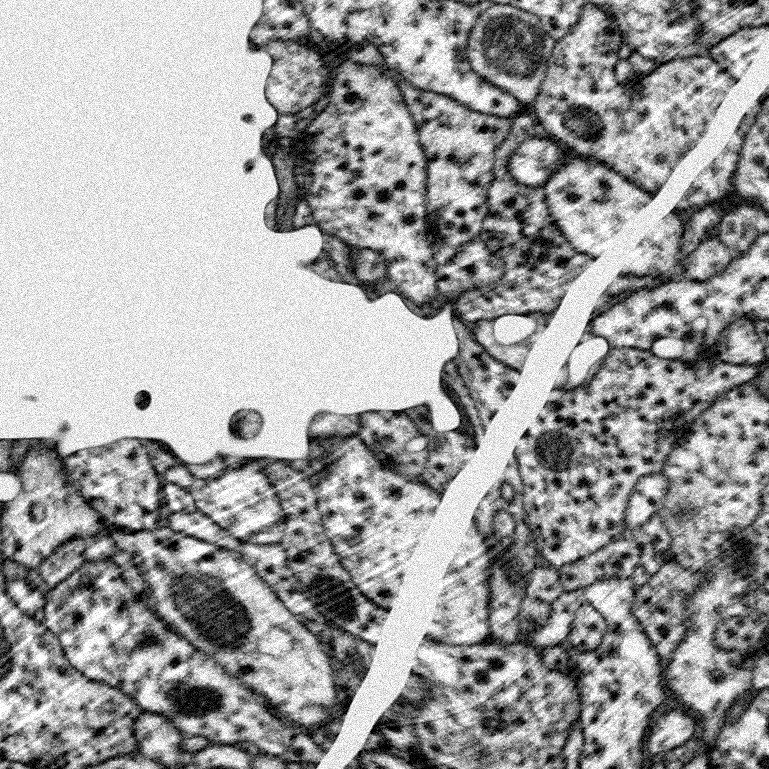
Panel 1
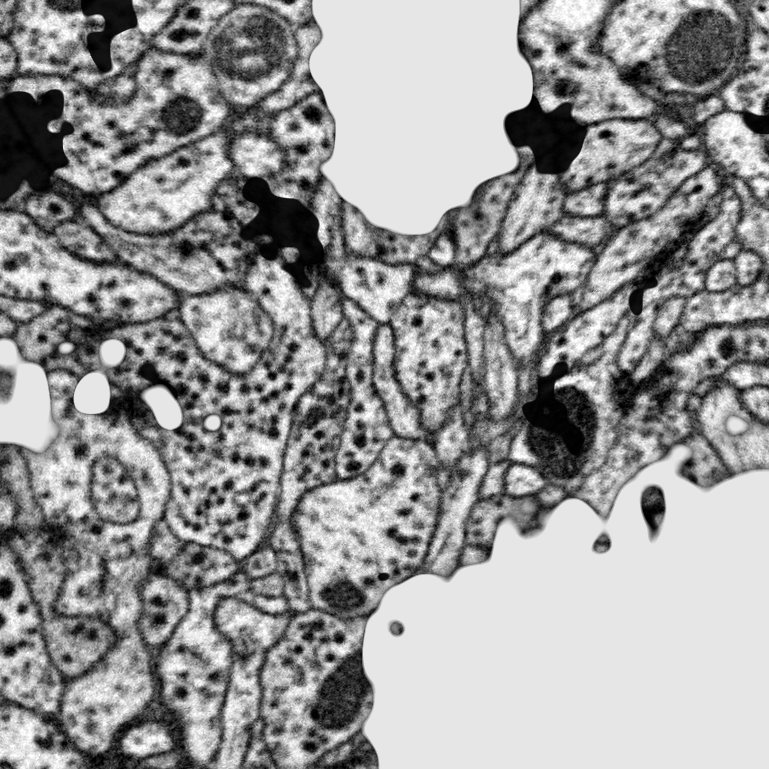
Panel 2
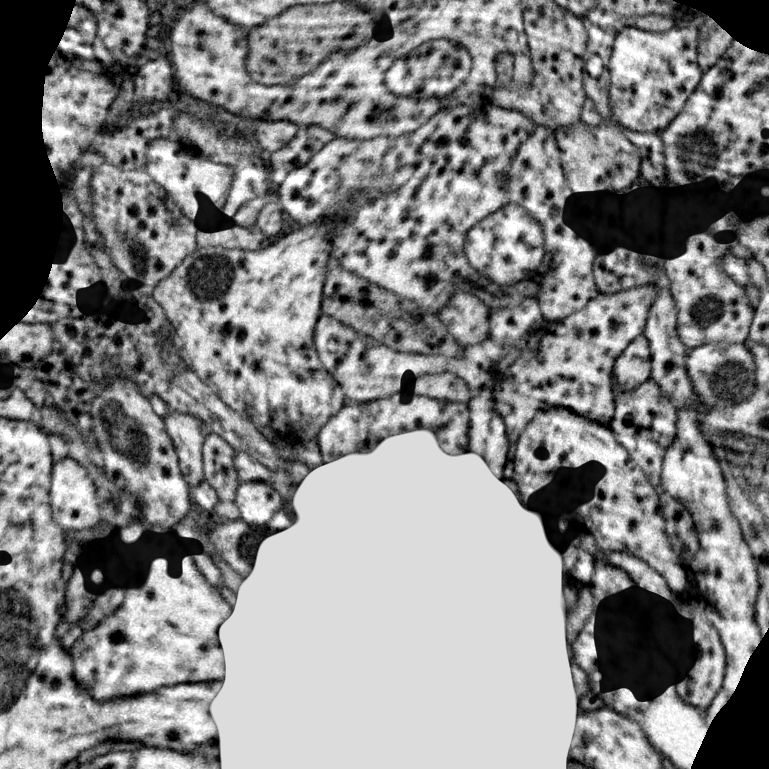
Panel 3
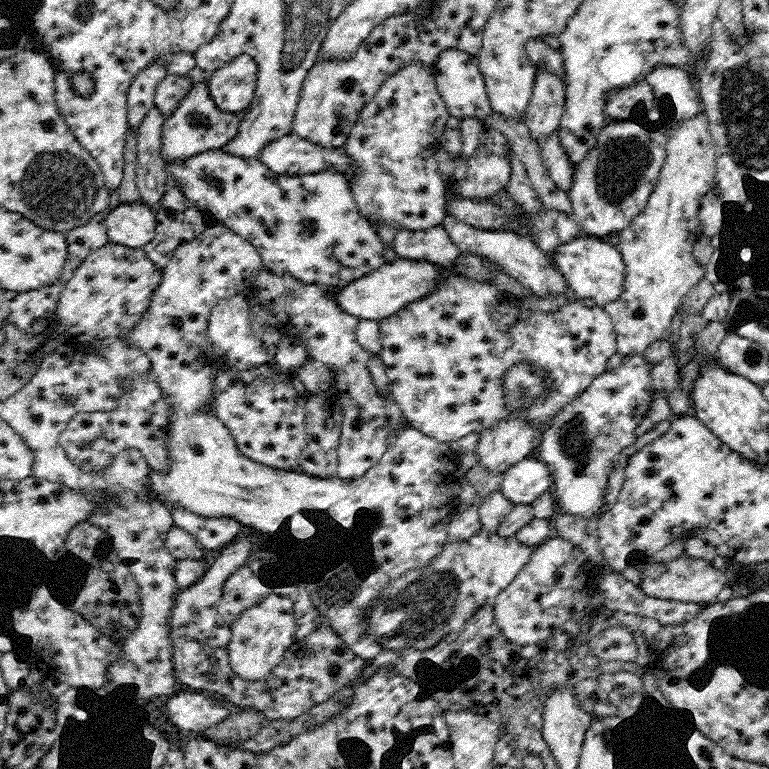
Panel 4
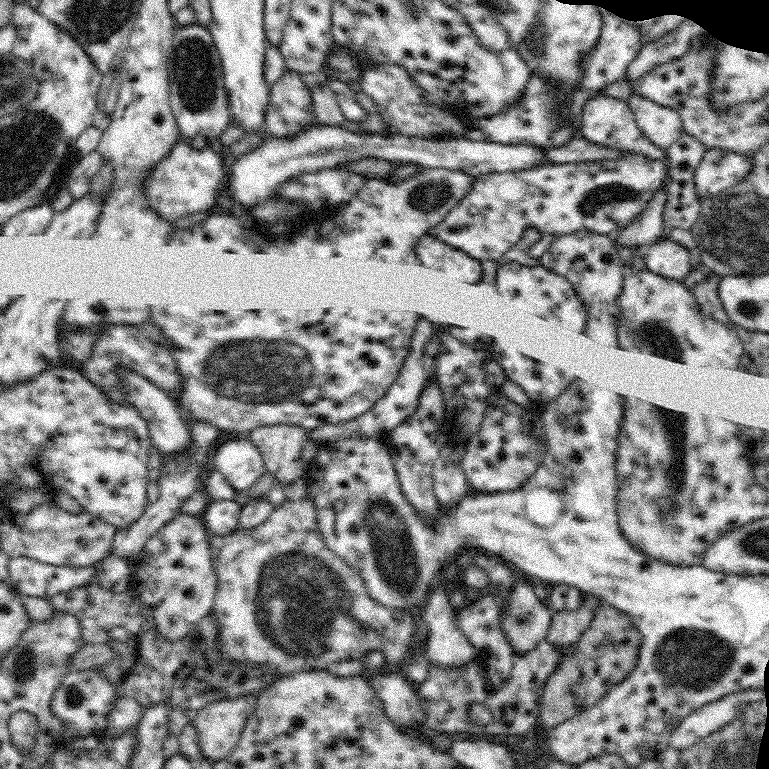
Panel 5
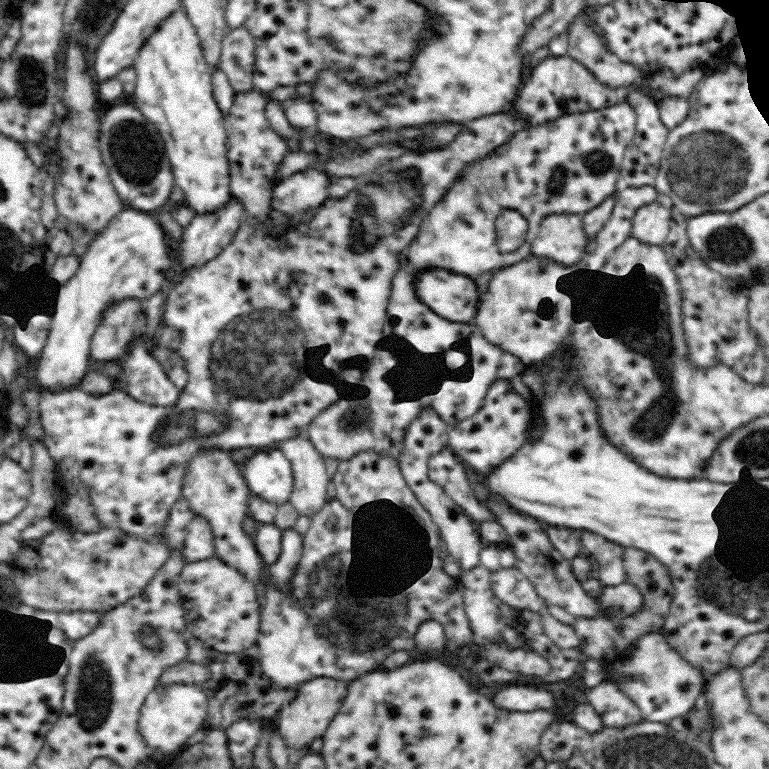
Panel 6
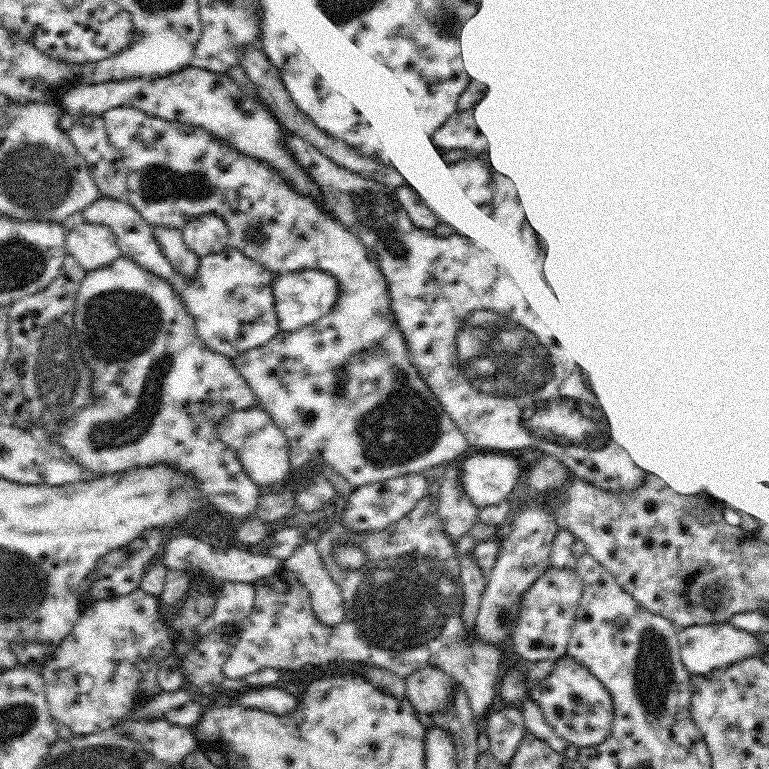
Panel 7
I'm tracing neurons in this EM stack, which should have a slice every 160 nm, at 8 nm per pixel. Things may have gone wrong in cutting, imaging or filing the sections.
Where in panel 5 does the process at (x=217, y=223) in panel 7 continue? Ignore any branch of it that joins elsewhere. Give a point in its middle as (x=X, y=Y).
(x=706, y=636)

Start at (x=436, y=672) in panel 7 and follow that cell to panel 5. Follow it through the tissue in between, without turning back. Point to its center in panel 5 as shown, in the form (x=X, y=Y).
(x=217, y=727)

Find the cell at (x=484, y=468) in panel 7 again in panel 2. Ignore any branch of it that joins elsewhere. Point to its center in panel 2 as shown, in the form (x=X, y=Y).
(x=524, y=481)

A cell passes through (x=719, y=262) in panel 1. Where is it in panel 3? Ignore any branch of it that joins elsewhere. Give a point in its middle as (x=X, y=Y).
(x=590, y=159)

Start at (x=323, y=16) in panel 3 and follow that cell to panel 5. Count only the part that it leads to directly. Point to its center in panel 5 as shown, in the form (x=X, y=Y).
(x=609, y=650)

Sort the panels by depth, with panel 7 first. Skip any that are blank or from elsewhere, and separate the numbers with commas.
7, 6, 5, 4, 3, 2, 1

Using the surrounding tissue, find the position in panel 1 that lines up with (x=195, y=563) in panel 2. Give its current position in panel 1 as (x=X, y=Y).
(x=609, y=569)

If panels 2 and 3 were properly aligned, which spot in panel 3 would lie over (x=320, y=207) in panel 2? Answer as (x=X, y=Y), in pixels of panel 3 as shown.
(x=575, y=373)

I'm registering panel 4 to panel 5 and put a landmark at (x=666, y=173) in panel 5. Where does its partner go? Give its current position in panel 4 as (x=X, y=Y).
(x=149, y=138)

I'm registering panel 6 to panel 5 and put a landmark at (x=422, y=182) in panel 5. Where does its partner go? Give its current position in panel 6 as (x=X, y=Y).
(x=378, y=189)

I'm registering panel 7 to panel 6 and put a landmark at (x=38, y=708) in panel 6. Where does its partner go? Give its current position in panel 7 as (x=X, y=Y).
(x=707, y=721)

